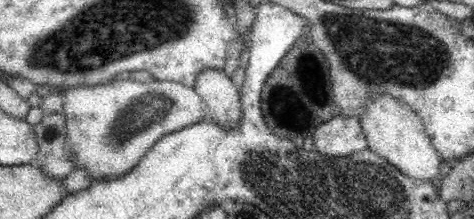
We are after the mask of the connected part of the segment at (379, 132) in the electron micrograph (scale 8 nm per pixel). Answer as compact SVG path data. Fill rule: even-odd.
M381 95L367 105L367 113L361 117L369 150L380 155L389 165L398 169L405 177L415 181L440 182L447 164L439 155L438 149L427 135L422 119L404 103Z

